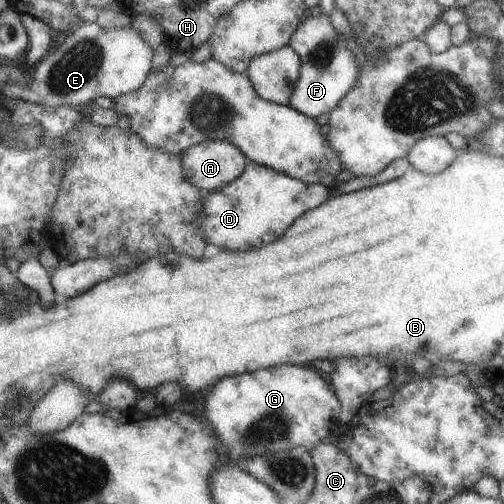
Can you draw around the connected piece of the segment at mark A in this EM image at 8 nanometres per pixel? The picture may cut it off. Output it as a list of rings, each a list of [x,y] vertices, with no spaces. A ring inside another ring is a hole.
[[[218,139],[192,145],[180,156],[184,178],[203,193],[223,189],[236,180],[249,161],[237,146]]]

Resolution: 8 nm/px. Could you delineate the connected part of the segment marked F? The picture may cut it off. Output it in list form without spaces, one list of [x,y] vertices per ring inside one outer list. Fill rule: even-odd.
[[[306,14],[289,45],[300,57],[301,65],[288,105],[313,119],[328,114],[356,80],[359,66],[356,66],[353,52],[346,48],[330,16],[324,14],[317,17]]]

